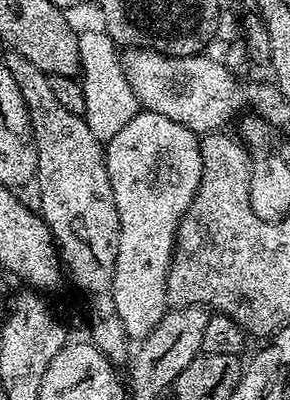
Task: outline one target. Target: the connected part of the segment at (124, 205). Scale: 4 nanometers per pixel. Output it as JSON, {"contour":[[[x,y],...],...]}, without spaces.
{"contour":[[[141,110],[104,145],[104,149],[107,178],[119,210],[119,254],[115,258],[113,275],[115,310],[119,310],[130,341],[137,342],[159,326],[167,311],[167,274],[173,261],[173,245],[177,243],[177,227],[187,210],[193,207],[203,174],[201,142],[198,133],[187,126],[171,122],[171,118],[163,118],[163,114]]]}

